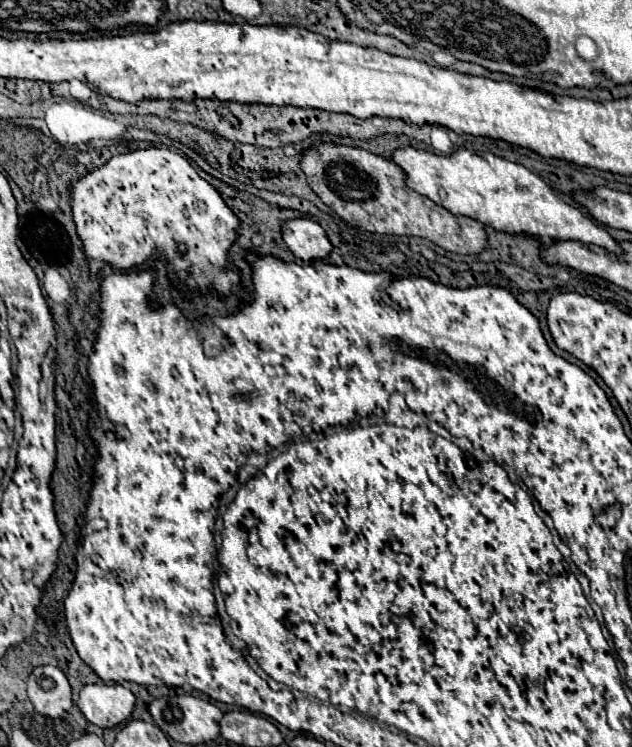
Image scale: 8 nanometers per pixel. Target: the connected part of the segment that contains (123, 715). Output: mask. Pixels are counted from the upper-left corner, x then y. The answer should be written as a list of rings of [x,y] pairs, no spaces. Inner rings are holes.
[[[85,685],[77,707],[97,727],[117,727],[127,721],[135,707],[135,695],[123,685]]]

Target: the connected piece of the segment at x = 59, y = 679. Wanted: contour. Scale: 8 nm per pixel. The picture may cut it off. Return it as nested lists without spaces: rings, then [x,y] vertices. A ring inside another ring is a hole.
[[[41,665],[31,671],[27,695],[35,711],[51,719],[63,717],[73,705],[71,685],[63,671],[55,665]]]

